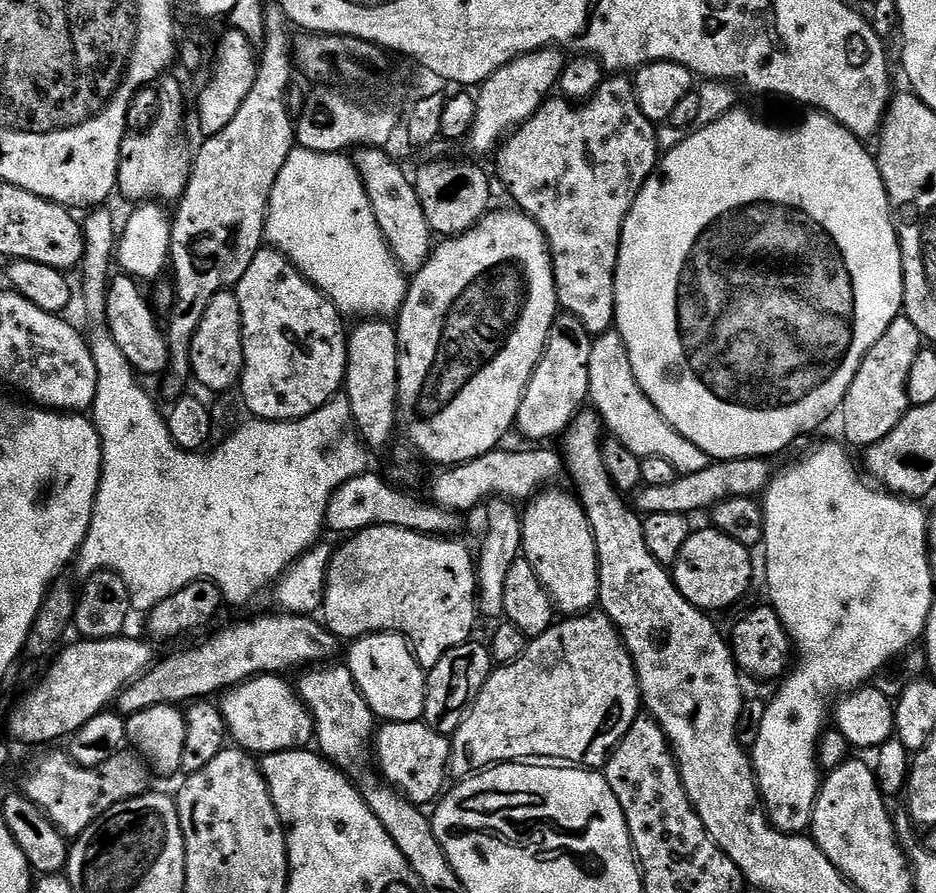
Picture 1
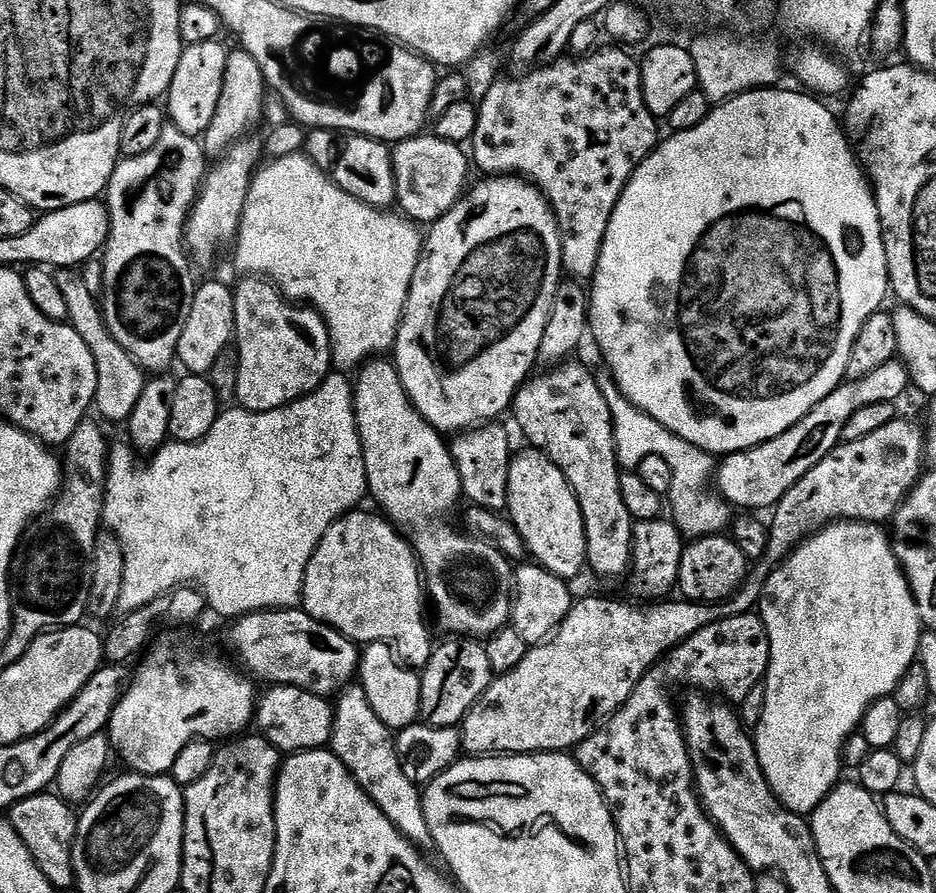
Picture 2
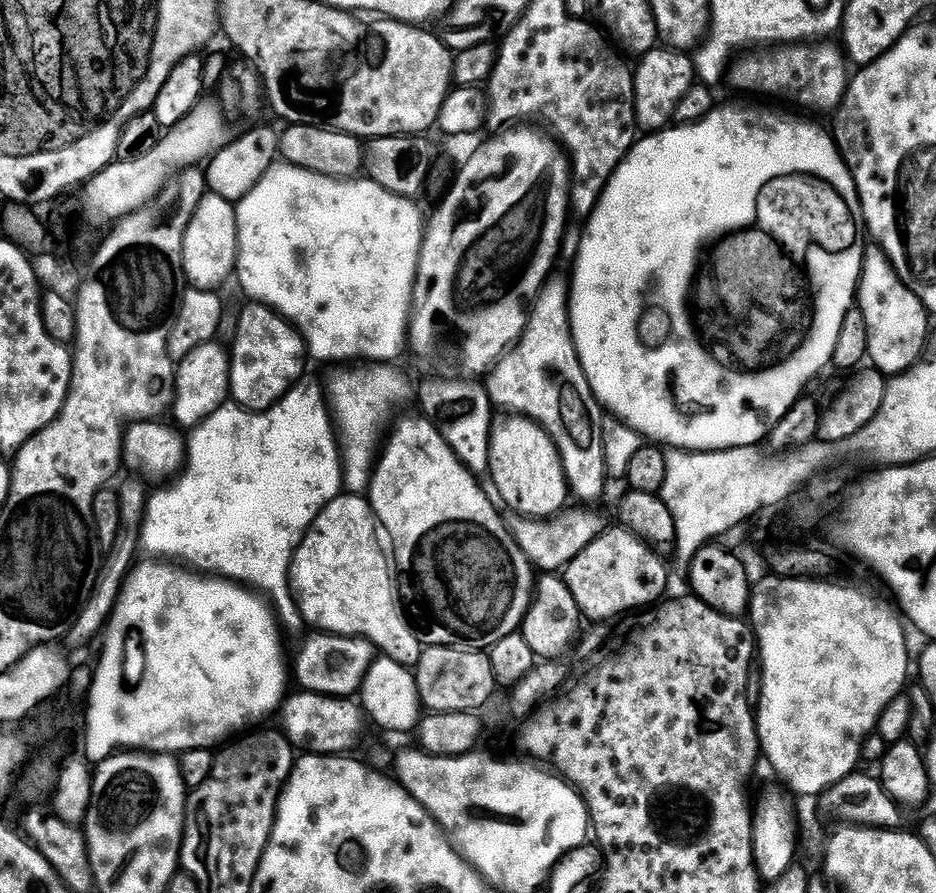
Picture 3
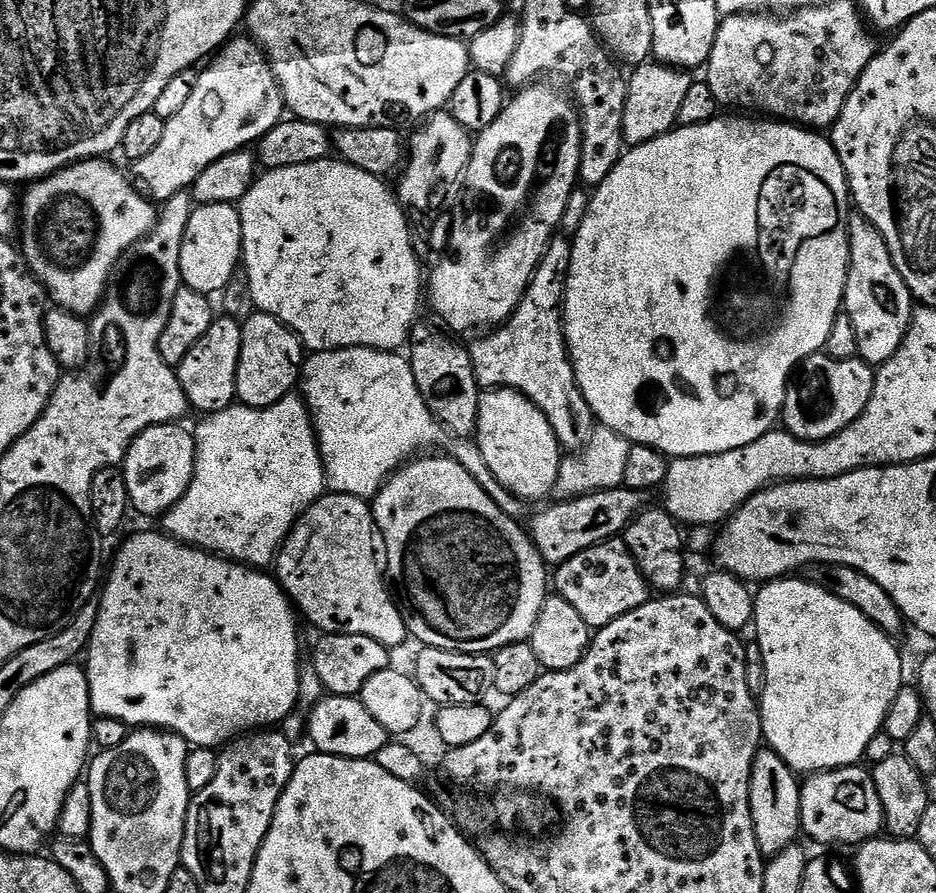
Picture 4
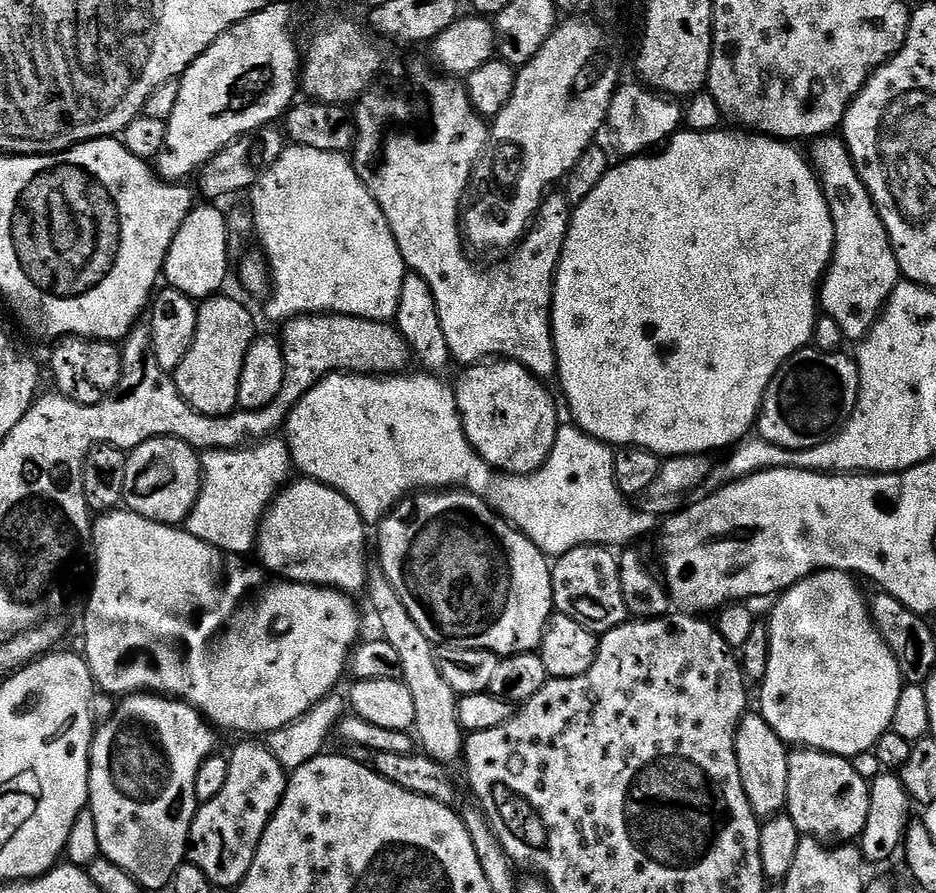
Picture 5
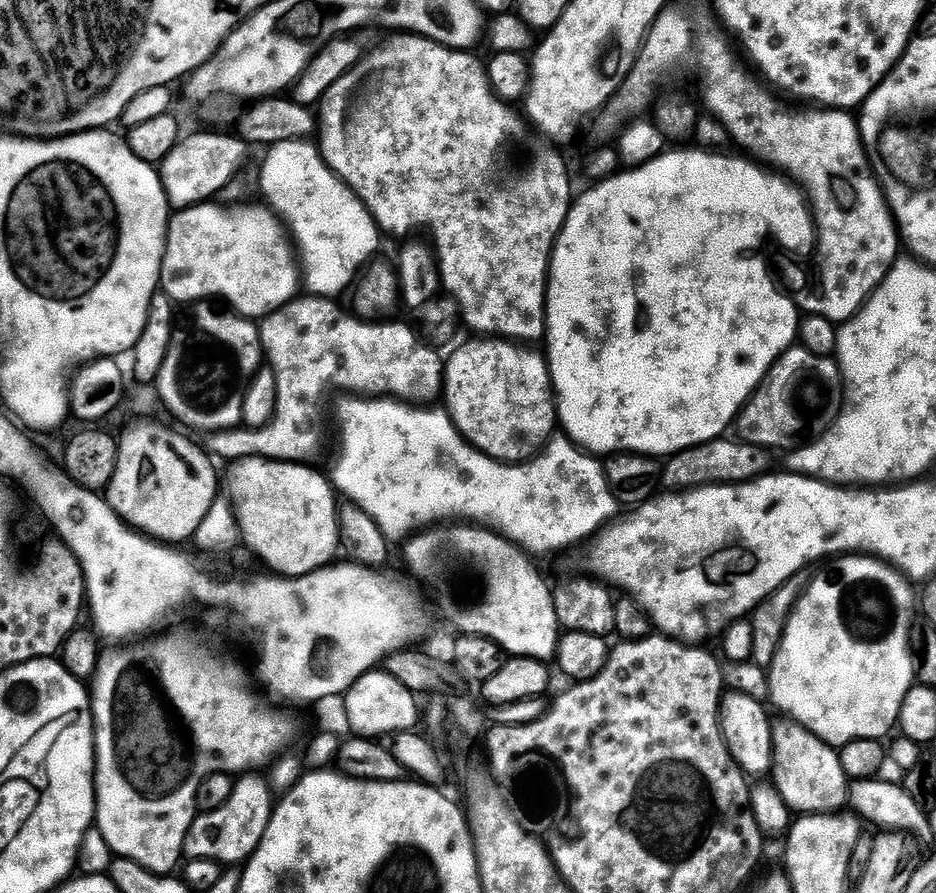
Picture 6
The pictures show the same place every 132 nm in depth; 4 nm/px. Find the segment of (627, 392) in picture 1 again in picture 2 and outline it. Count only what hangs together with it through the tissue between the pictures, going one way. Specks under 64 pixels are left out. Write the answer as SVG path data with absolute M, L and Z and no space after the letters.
M597 375L596 382L600 387L601 394L606 398L606 406L610 406L612 433L616 439L617 461L629 460L629 465L635 466L647 455L658 455L670 466L670 472L673 475L670 491L670 499L672 498L670 516L676 527L688 538L715 536L723 533L730 524L730 515L728 516L730 508L715 491L710 490L710 481L714 476L713 453L686 442L681 436L674 434L654 418L650 418L650 414L646 414L624 397L622 390L616 385L611 375L603 375Z

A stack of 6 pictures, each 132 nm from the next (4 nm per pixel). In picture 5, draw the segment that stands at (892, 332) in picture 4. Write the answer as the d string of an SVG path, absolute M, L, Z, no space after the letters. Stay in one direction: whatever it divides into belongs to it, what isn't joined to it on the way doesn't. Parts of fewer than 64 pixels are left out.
M829 134L817 139L811 148L810 163L824 189L836 235L832 262L818 289L818 304L823 315L834 318L834 322L842 326L845 341L859 342L876 325L876 319L884 311L884 303L902 279L898 258L876 203L870 198L843 139Z

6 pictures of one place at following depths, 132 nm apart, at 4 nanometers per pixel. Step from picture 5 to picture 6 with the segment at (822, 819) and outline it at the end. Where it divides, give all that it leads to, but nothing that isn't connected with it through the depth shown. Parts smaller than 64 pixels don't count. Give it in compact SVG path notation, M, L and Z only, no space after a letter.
M776 718L772 723L771 783L796 814L838 812L848 804L850 779L843 772L841 753L831 744L818 739L797 720Z

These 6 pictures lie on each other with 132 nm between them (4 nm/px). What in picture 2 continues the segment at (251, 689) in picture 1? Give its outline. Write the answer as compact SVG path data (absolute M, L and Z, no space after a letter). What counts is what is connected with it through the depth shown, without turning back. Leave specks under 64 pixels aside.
M288 684L272 686L269 692L259 697L254 717L254 728L265 740L269 740L275 748L284 754L297 752L311 752L313 748L324 748L332 738L332 717L334 708L325 697L316 696L313 692L307 692L301 688L291 688Z

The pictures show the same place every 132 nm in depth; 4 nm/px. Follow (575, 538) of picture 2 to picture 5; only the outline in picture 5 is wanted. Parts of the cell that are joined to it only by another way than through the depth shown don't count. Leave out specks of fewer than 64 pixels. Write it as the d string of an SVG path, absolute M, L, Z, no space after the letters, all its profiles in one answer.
M497 359L495 362L481 362L463 369L464 372L460 376L460 381L455 381L454 391L456 394L456 405L460 411L460 421L464 427L466 438L472 444L472 449L480 455L480 457L492 468L498 472L506 472L510 476L525 476L534 470L538 470L546 462L546 458L550 454L550 450L556 441L556 431L560 429L562 423L561 417L556 417L556 404L552 401L552 396L548 393L548 388L541 377L535 376L530 370L526 370L515 360Z

